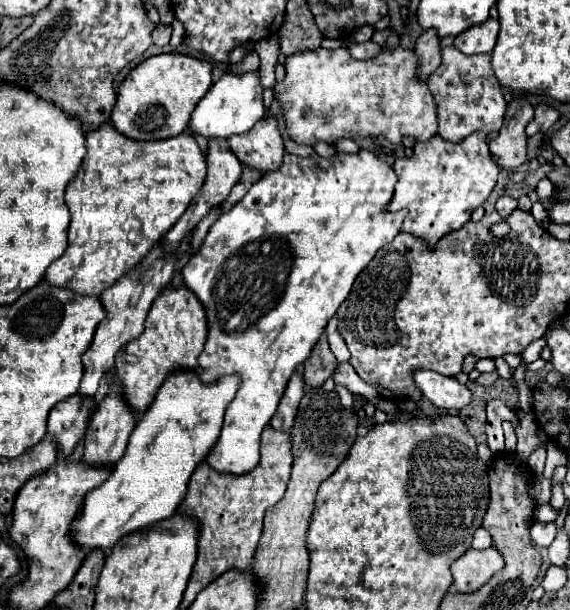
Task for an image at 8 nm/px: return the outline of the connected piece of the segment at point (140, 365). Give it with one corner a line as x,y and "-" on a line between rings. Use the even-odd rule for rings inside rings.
165,286
159,298
155,298
149,316
145,320
145,330
135,342
127,342
115,356
115,370
121,380
121,390
125,394
125,400
135,412
143,412
153,402
159,386
163,384
165,376
171,370
177,368
197,368
197,358
203,352
203,342
207,338
207,314
203,310
203,304
199,304
199,298
187,290
187,286
-
123,354
135,354
139,362
129,364
127,360
121,360

